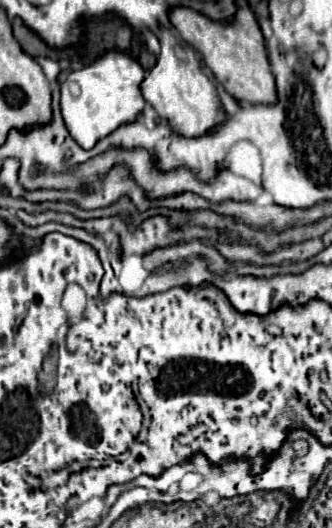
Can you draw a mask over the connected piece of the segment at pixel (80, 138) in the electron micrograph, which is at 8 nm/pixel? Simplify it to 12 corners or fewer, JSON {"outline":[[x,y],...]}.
{"outline":[[118,51],[60,83],[66,129],[92,149],[144,109],[142,65]]}

